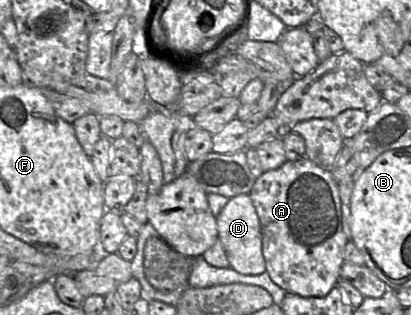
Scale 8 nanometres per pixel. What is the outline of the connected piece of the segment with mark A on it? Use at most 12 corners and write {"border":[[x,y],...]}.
{"border":[[307,157],[249,192],[270,279],[338,283],[347,241],[331,172]]}

